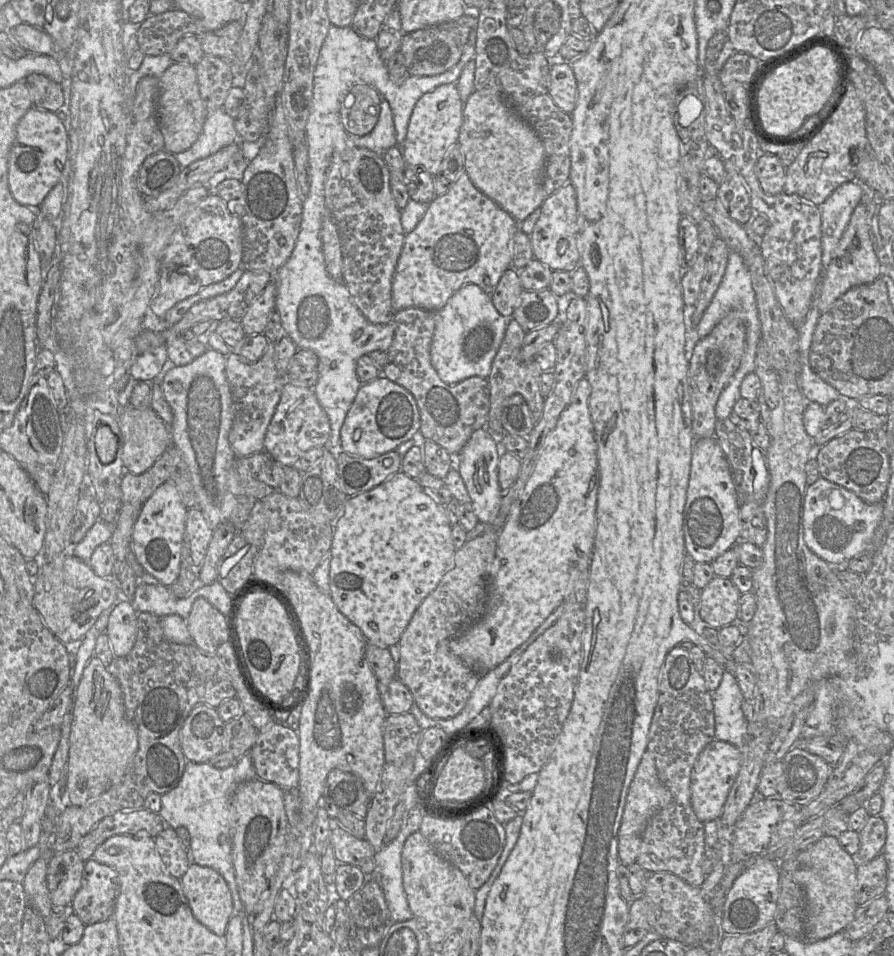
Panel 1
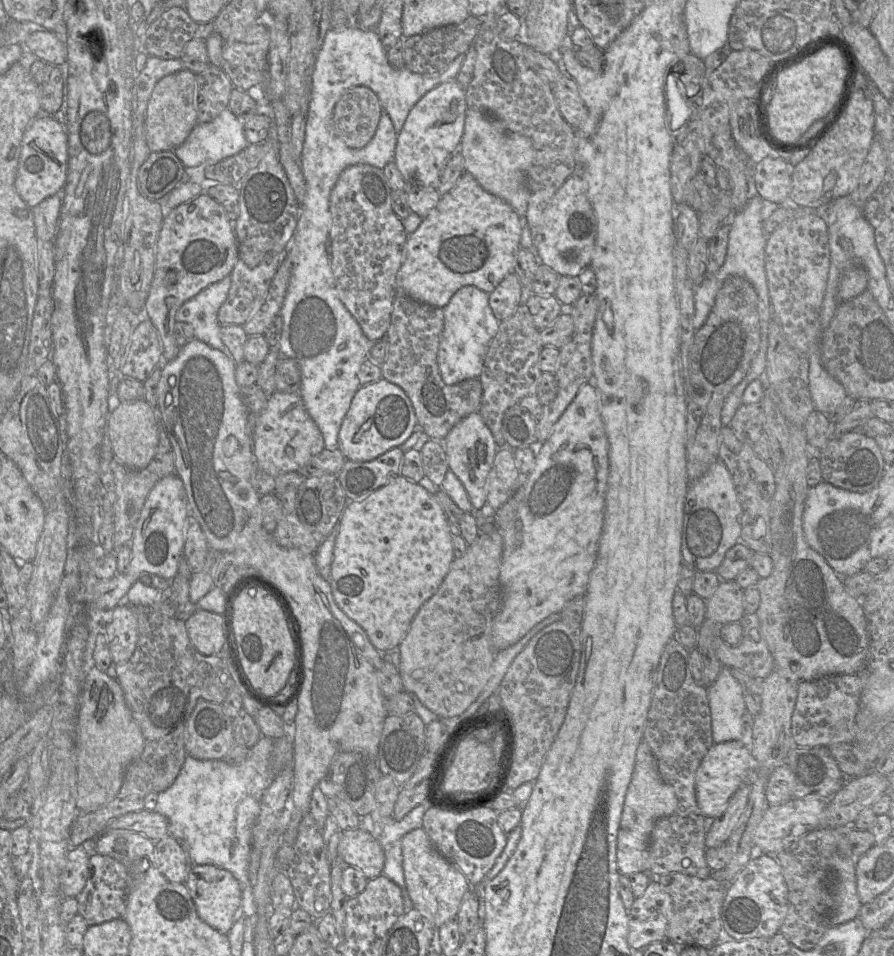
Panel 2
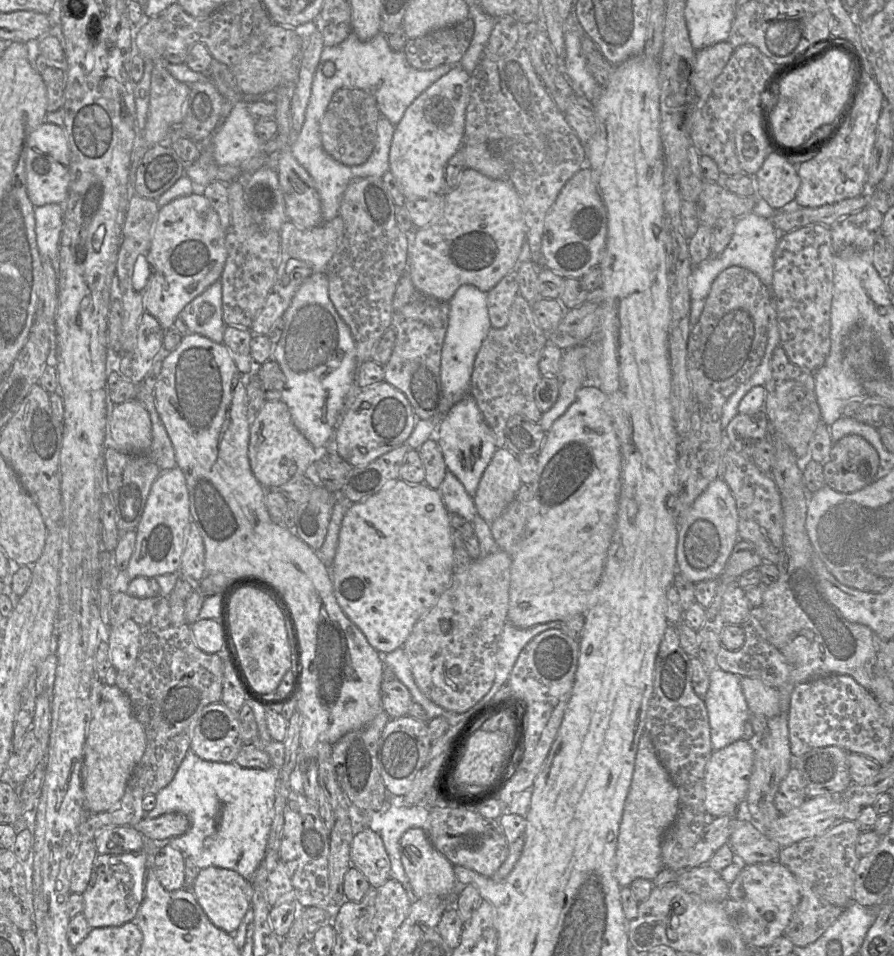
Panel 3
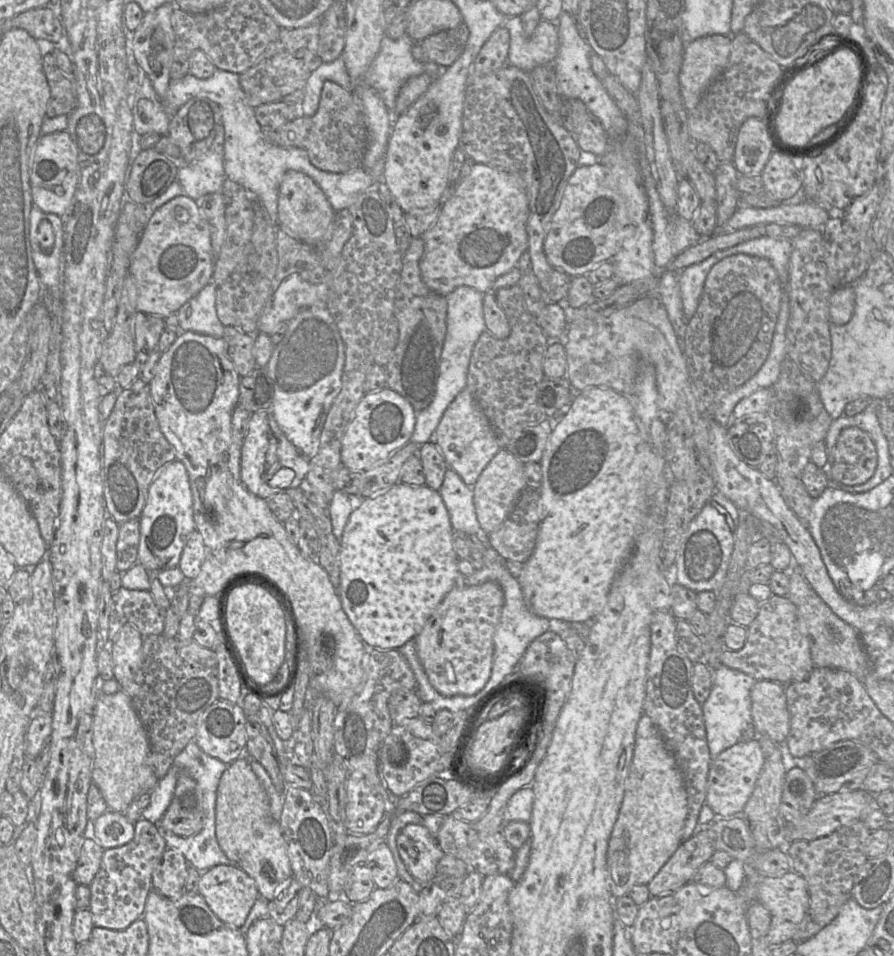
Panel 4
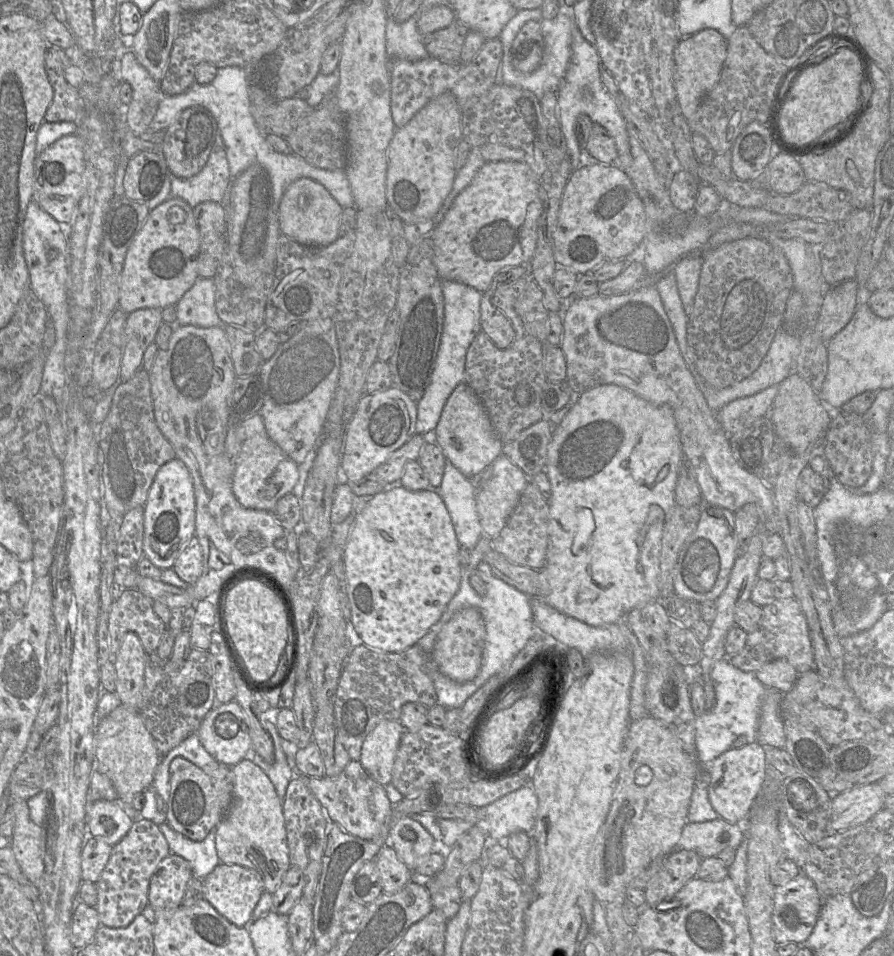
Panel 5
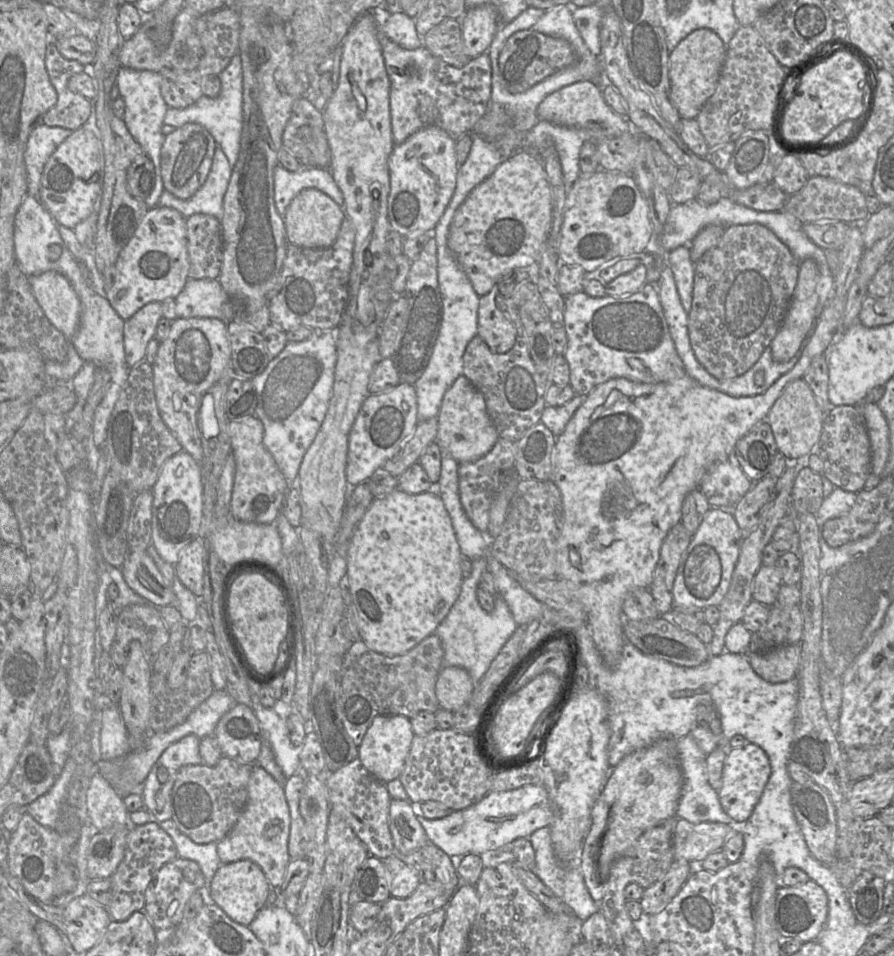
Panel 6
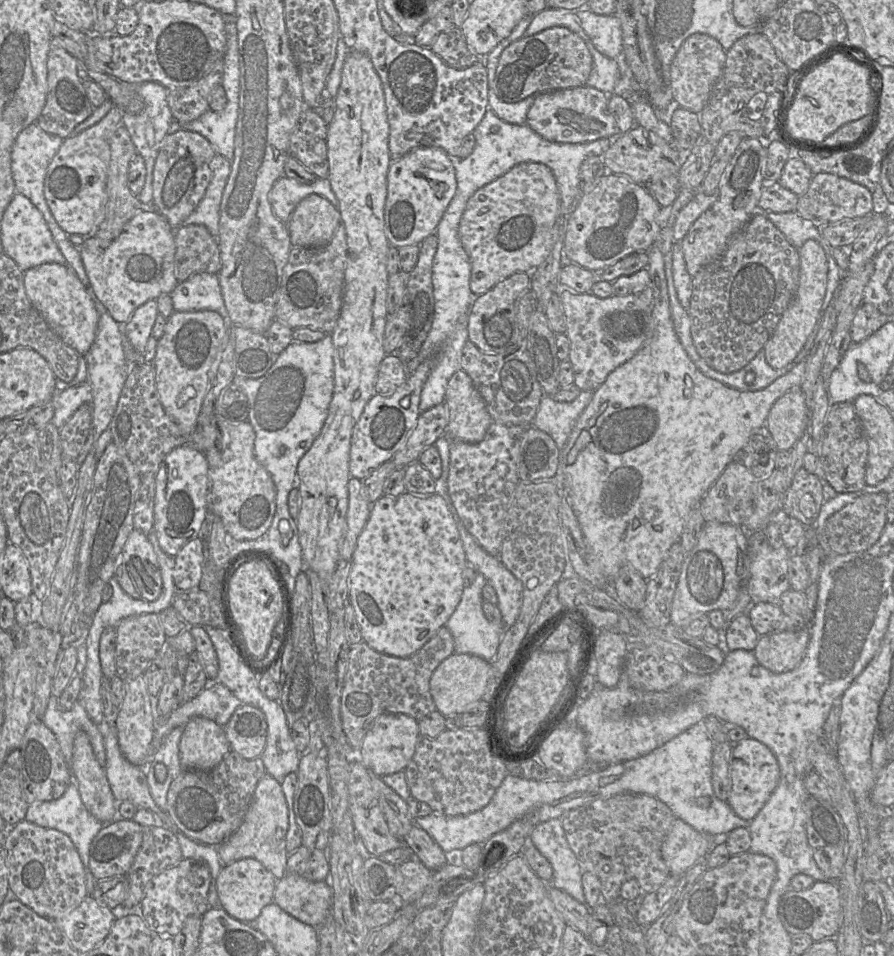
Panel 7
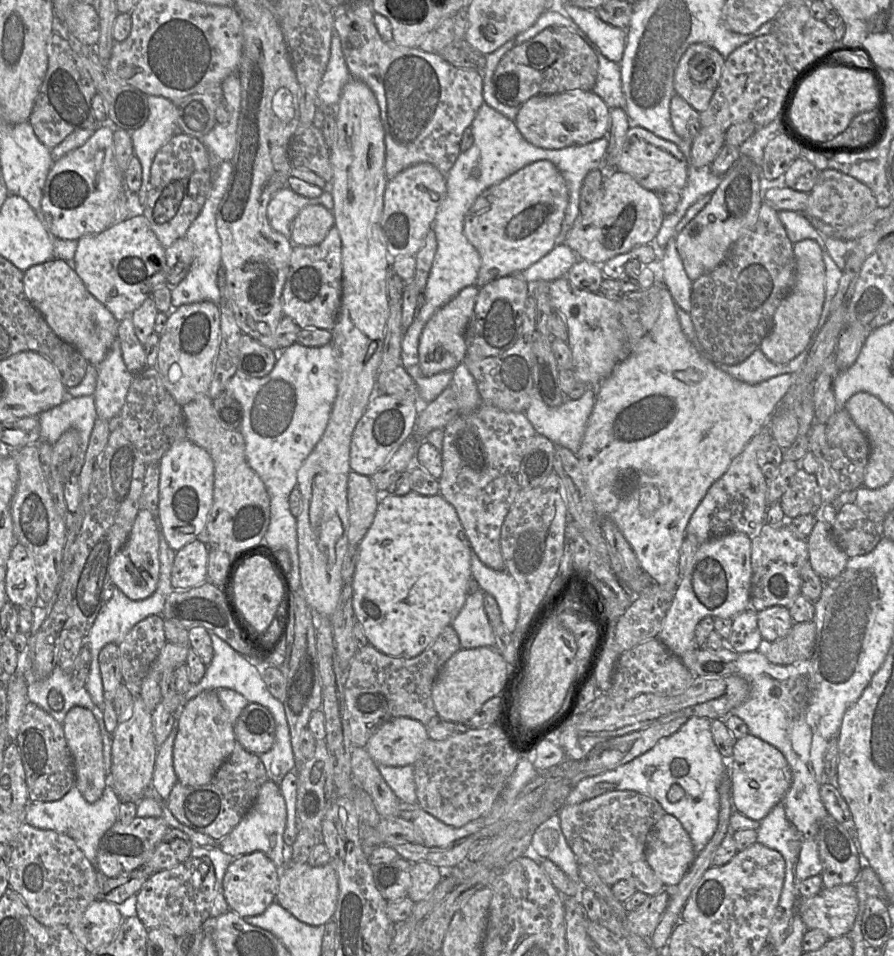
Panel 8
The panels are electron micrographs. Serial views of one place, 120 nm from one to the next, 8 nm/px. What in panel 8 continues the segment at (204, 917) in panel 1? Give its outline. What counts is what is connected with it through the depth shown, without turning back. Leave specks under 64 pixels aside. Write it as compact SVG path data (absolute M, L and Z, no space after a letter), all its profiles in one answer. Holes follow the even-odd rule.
M261 851L234 858L223 878L224 896L229 909L242 918L262 914L276 901L279 877L280 869Z

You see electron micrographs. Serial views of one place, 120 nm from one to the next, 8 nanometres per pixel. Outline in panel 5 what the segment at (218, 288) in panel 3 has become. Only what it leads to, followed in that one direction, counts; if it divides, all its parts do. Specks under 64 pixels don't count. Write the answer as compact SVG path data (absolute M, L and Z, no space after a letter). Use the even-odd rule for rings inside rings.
M198 278L175 306L178 324L225 328L216 311L215 291L213 278Z

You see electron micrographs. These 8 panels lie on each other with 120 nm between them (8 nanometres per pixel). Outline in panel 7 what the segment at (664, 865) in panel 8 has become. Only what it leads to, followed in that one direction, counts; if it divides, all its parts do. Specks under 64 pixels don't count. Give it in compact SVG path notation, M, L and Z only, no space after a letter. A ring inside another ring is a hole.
M676 817L663 841L661 853L671 875L681 877L701 859L707 857L716 839L695 830Z

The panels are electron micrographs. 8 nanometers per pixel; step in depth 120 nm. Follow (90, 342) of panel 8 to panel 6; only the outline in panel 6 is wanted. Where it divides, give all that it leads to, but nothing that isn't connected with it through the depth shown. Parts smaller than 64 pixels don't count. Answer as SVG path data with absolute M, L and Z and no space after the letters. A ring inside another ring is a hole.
M56 271L28 276L33 294L49 321L71 340L78 331L81 303L68 279Z

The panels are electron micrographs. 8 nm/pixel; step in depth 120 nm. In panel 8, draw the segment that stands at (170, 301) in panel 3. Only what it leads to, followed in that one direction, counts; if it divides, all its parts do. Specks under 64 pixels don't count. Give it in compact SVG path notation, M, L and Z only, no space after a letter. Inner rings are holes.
M143 214L130 216L99 233L82 236L77 240L72 267L86 289L118 322L131 316L155 289L167 284L165 248Z

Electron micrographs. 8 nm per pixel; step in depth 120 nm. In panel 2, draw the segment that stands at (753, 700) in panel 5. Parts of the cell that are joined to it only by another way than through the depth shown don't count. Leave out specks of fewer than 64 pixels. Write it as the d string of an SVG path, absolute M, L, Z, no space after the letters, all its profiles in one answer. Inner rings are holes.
M722 667L716 681L707 688L707 696L711 713L713 743L741 740L742 716L746 711L744 689L731 675L730 668Z

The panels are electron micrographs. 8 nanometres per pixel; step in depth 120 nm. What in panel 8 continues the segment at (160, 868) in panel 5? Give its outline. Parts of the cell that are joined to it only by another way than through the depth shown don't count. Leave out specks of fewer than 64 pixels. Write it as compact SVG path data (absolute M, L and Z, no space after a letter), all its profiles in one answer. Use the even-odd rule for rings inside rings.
M190 857L177 866L155 872L136 893L137 917L147 929L165 928L176 938L193 933L211 916L215 883L215 869L208 857ZM172 893L177 901L169 905L167 897Z

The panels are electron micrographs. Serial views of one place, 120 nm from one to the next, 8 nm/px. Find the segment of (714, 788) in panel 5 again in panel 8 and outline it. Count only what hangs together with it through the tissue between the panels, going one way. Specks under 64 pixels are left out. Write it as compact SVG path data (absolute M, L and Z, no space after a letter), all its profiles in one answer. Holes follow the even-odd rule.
M750 733L736 740L729 763L733 809L760 822L785 796L792 782L791 768L775 746Z

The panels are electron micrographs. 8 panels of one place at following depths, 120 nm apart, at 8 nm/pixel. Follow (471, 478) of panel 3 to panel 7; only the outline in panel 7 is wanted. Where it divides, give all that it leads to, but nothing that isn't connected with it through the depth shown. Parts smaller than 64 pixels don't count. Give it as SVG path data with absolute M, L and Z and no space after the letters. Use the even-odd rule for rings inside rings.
M463 369L450 378L444 403L450 415L446 436L451 441L478 443L484 439L493 420L484 399Z

